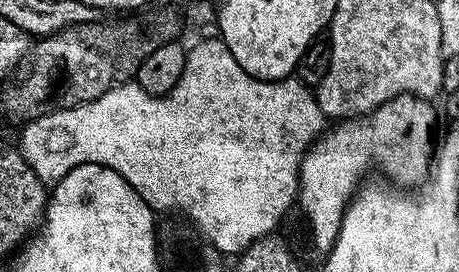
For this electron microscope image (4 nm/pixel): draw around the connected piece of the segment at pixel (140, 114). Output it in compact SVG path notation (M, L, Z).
M211 17L211 19L201 22L197 33L203 39L214 39L215 41L207 41L204 45L190 46L187 49L185 71L181 75L177 87L173 87L173 91L169 91L163 97L155 97L152 93L146 93L138 83L112 85L109 91L105 91L105 95L101 95L95 101L81 103L72 109L54 109L52 113L47 113L43 117L34 117L31 121L26 122L22 126L23 134L20 135L19 141L17 140L17 145L31 170L40 175L55 173L54 175L64 177L69 171L82 165L109 167L117 171L117 175L129 178L137 195L141 195L141 199L145 199L145 203L153 211L158 211L160 214L162 214L161 212L167 213L163 215L182 215L224 255L238 255L246 251L257 239L274 234L278 230L275 228L278 227L279 220L290 211L291 205L293 209L299 196L299 168L303 157L315 142L315 138L324 132L325 118L314 92L302 81L298 79L259 81L255 77L249 76L237 63L237 59L233 59L229 47L219 39L220 25L216 18Z

